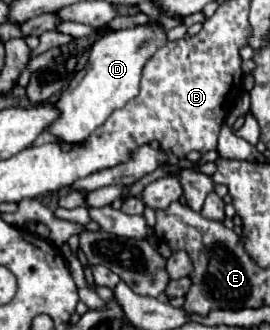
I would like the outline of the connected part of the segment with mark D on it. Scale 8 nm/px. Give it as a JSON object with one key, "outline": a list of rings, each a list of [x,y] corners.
{"outline":[[[136,26],[126,30],[106,32],[90,50],[90,58],[84,68],[70,80],[68,88],[56,100],[60,116],[46,128],[62,142],[84,142],[94,128],[106,122],[106,118],[130,102],[138,94],[140,72],[148,58],[166,44],[166,30],[162,26]]]}

